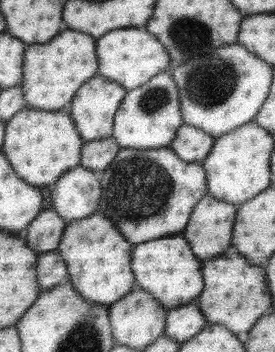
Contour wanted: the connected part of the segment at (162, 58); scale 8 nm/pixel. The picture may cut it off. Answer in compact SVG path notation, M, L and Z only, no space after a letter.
M129 27L113 30L96 40L97 75L121 84L127 91L147 83L148 79L171 67L165 46L145 29Z

